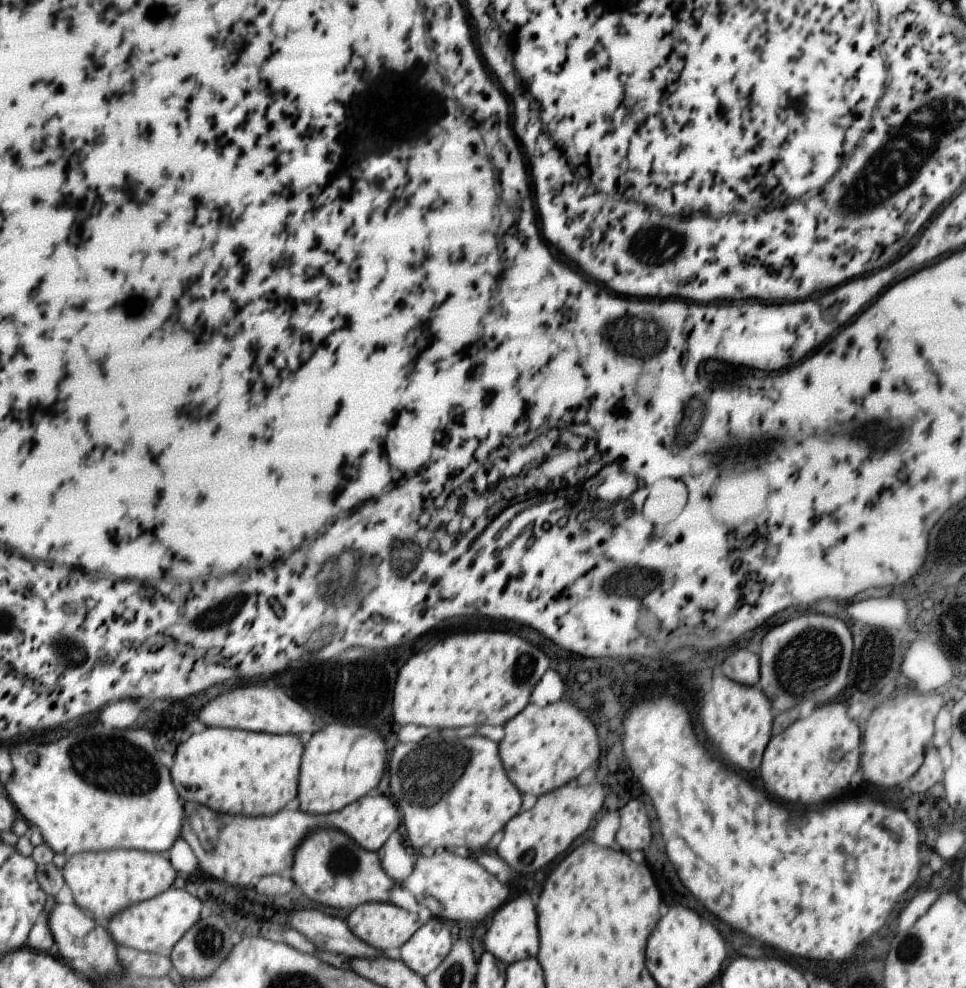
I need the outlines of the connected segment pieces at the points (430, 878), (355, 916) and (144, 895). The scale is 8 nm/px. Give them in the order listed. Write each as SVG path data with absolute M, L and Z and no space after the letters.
M447 850L432 856L417 855L413 870L399 882L401 890L407 890L415 900L429 910L435 918L453 922L479 922L493 914L509 896L505 884L496 875L489 874L476 860L461 857Z
M369 902L351 909L347 920L348 929L357 937L375 950L387 952L388 955L399 950L400 946L413 936L422 923L415 912L405 910L391 903Z
M115 849L77 854L70 857L63 869L75 902L101 923L111 922L129 906L165 893L173 887L179 874L167 854L141 850Z

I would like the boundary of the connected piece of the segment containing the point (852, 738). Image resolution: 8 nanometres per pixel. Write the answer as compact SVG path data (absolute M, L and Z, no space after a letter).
M823 704L767 742L765 762L761 762L759 770L761 782L777 800L799 806L823 804L847 786L851 774L857 770L859 738L859 728L847 718L843 704Z

